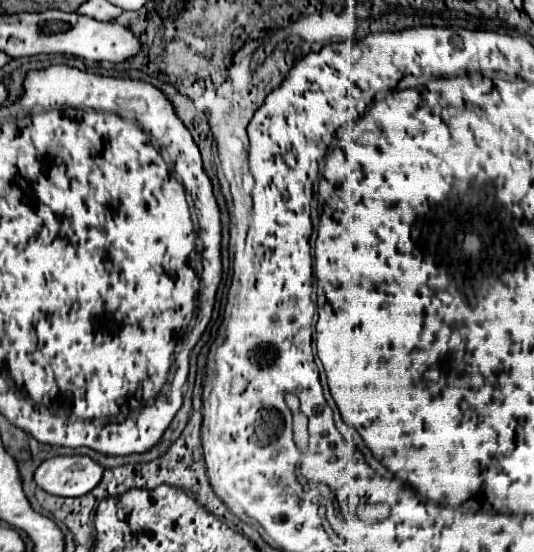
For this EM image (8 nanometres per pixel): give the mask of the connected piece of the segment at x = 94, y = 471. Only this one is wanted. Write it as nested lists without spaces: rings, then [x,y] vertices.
[[[56,456],[38,466],[34,482],[54,496],[82,496],[102,480],[102,470],[88,456]]]

